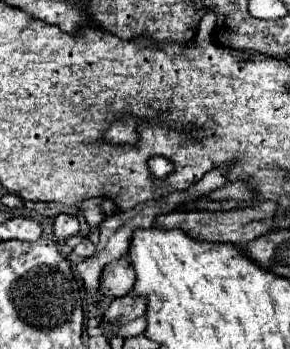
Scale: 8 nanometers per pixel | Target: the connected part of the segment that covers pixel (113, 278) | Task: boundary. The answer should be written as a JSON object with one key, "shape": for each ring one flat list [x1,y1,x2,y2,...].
{"shape":[[127,257,111,261,105,265,101,279,99,279,99,295,109,297,109,299,119,299,125,297,135,283,135,271,129,263]]}

